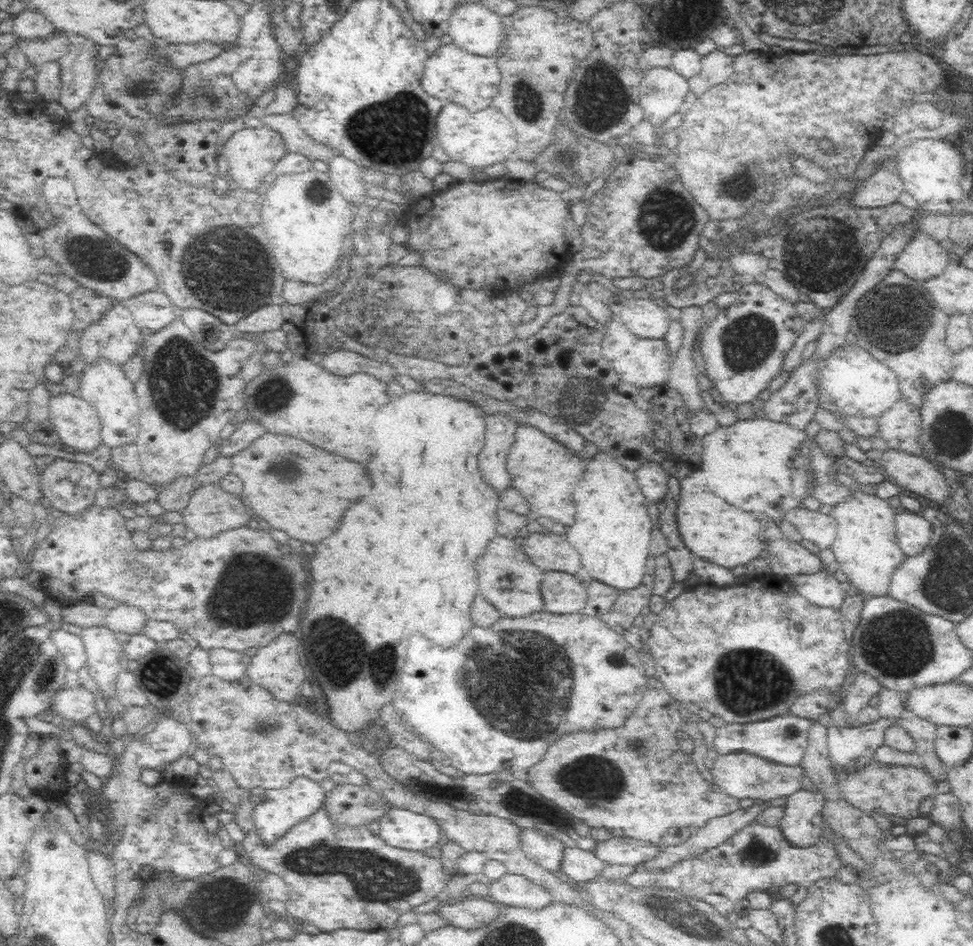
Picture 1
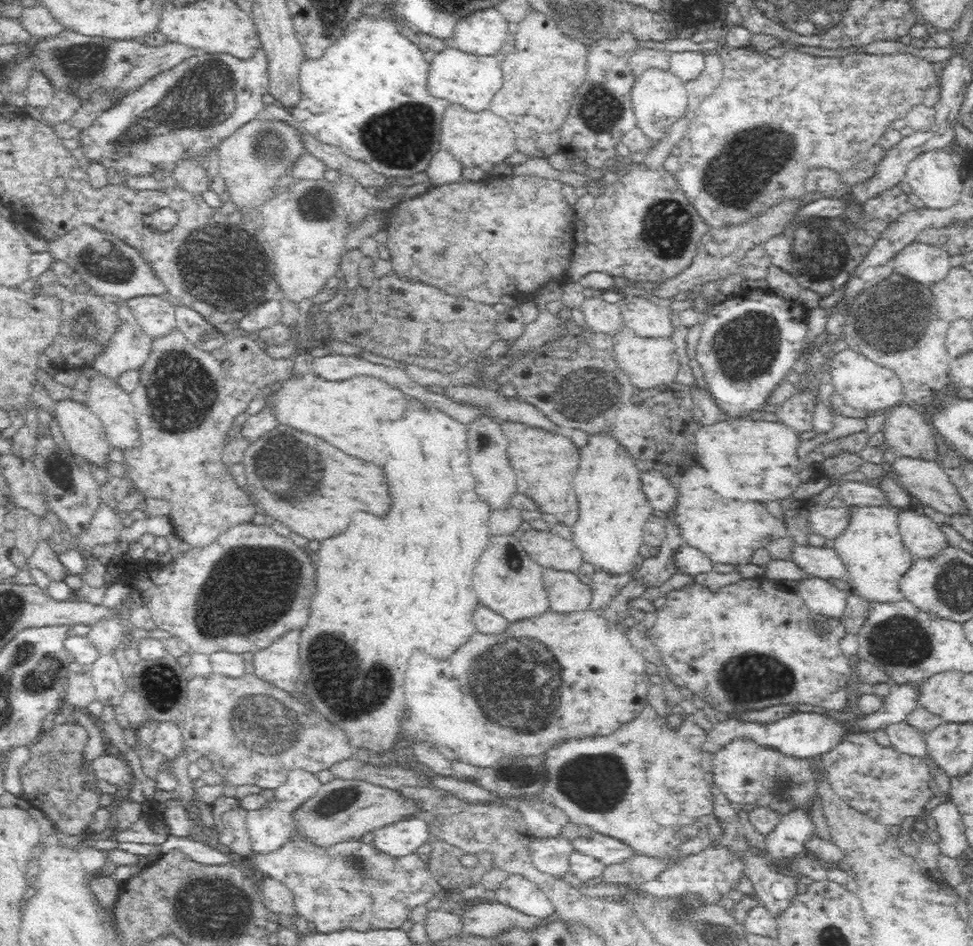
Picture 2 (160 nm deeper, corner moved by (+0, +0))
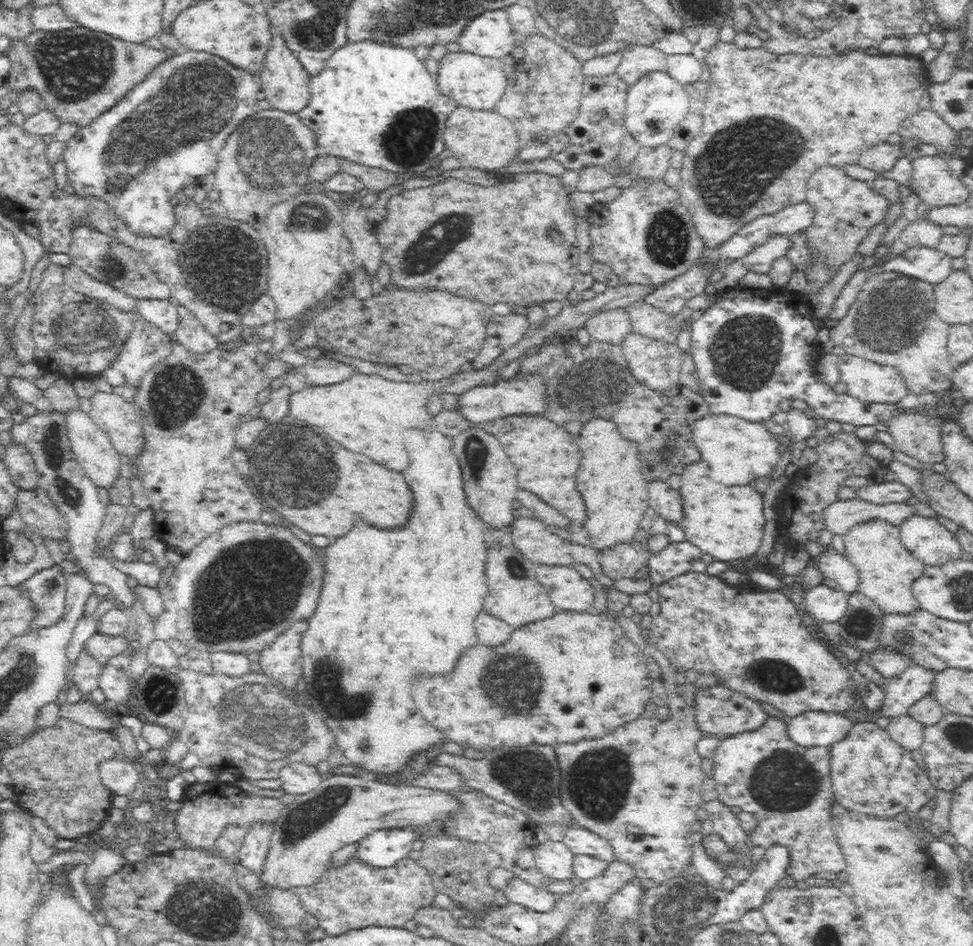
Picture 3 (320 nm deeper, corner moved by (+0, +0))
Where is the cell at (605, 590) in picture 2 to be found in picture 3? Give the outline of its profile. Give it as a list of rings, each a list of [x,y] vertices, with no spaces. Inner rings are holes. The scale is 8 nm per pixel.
[[[634,541],[610,548],[600,555],[599,562],[602,565],[602,574],[614,582],[633,578],[638,571],[648,566],[651,556],[645,542]]]

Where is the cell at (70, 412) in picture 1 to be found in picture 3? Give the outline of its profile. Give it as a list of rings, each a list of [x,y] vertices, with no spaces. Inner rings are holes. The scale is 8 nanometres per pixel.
[[[74,409],[62,412],[66,423],[66,434],[69,438],[71,453],[94,484],[99,487],[110,487],[120,476],[121,454],[112,445],[109,435],[103,431],[84,410]]]

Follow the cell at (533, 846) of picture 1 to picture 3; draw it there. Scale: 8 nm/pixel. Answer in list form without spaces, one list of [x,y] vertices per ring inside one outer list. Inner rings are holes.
[[[546,840],[534,847],[537,868],[550,880],[570,879],[573,875],[573,852],[563,842]]]

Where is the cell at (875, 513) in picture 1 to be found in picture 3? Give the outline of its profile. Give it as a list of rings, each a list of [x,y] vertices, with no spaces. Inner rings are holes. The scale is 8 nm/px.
[[[874,517],[848,529],[843,540],[843,556],[858,572],[857,592],[874,601],[884,613],[906,614],[919,608],[912,595],[912,582],[922,576],[925,565],[902,544],[898,525]]]

